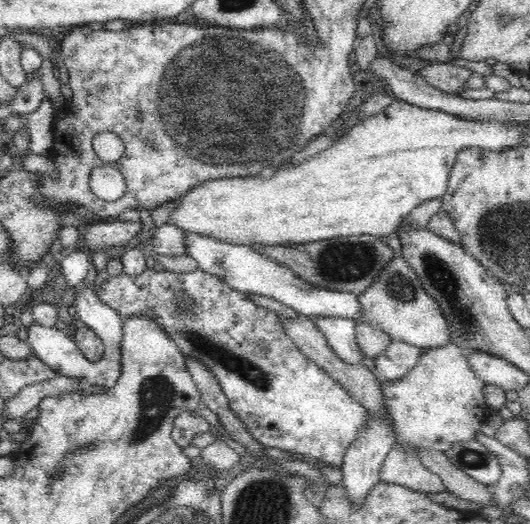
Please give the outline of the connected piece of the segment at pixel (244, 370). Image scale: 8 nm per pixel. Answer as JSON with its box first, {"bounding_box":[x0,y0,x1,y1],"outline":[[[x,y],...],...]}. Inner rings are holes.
{"bounding_box":[97,268,369,467],"outline":[[[147,268],[138,277],[122,273],[109,277],[97,295],[104,305],[118,313],[152,316],[178,344],[184,357],[202,361],[218,380],[223,395],[230,402],[232,413],[238,416],[250,435],[264,447],[308,455],[324,464],[341,467],[346,449],[356,439],[358,429],[366,423],[369,411],[338,380],[298,349],[294,340],[285,332],[281,324],[282,317],[276,312],[258,307],[249,300],[250,295],[231,289],[218,275],[200,269],[182,274],[165,270],[156,273],[154,269]],[[182,298],[192,299],[192,312],[180,310],[178,299]]]}

